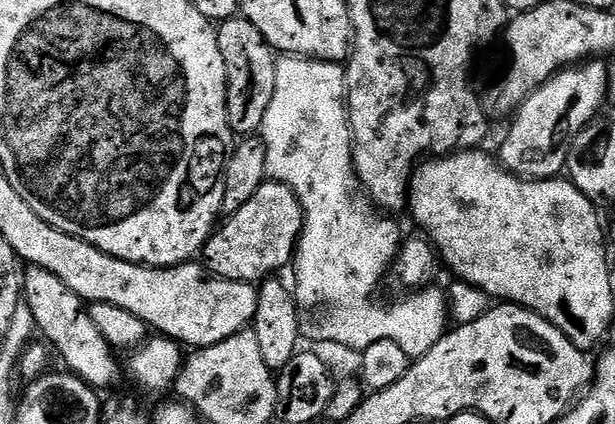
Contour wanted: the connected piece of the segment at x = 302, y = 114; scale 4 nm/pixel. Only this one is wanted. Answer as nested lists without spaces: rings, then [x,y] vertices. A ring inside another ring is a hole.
[[[283,56],[276,61],[277,80],[275,81],[275,91],[273,92],[273,100],[269,104],[269,112],[265,112],[265,120],[263,121],[263,129],[261,137],[265,145],[267,145],[267,176],[272,182],[280,182],[285,184],[299,197],[299,203],[303,209],[303,231],[299,237],[299,245],[295,248],[295,256],[293,259],[293,271],[295,270],[295,286],[293,282],[293,293],[296,302],[300,307],[307,306],[323,306],[323,315],[319,318],[319,334],[327,342],[336,342],[339,346],[348,346],[355,352],[361,352],[365,348],[369,348],[369,344],[377,344],[377,340],[393,340],[397,344],[401,344],[401,348],[405,348],[405,356],[411,359],[424,358],[429,352],[429,348],[433,348],[433,344],[437,344],[437,340],[441,340],[449,329],[449,298],[446,293],[443,294],[439,290],[431,290],[435,288],[420,288],[414,292],[408,293],[404,302],[399,302],[396,306],[382,306],[379,302],[374,302],[371,297],[375,294],[375,289],[379,286],[379,281],[386,276],[394,267],[395,259],[399,256],[399,248],[401,245],[401,237],[399,238],[399,226],[394,222],[394,217],[388,216],[386,213],[380,212],[366,197],[351,194],[357,190],[357,179],[355,176],[355,161],[351,155],[351,123],[347,121],[347,76],[344,67],[337,62],[318,62],[316,58],[300,58],[298,56]]]

